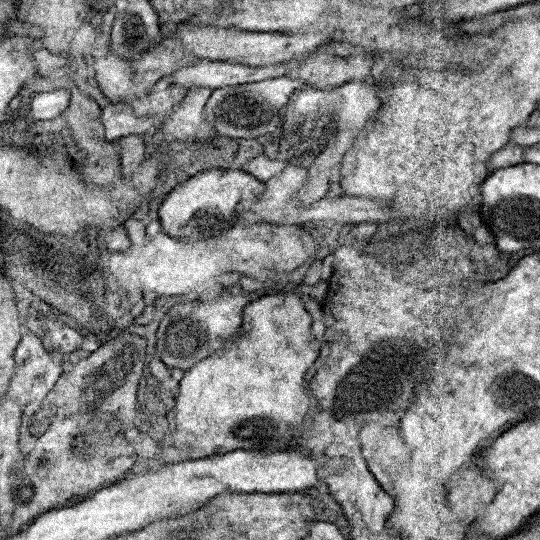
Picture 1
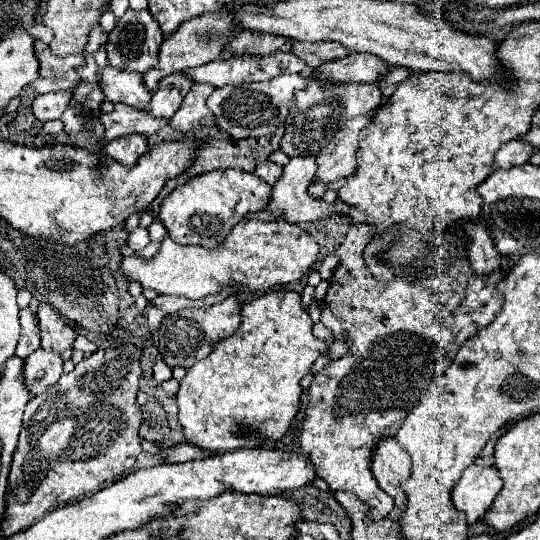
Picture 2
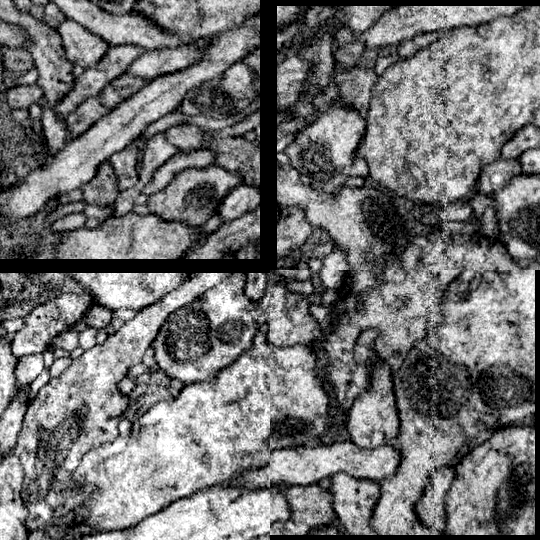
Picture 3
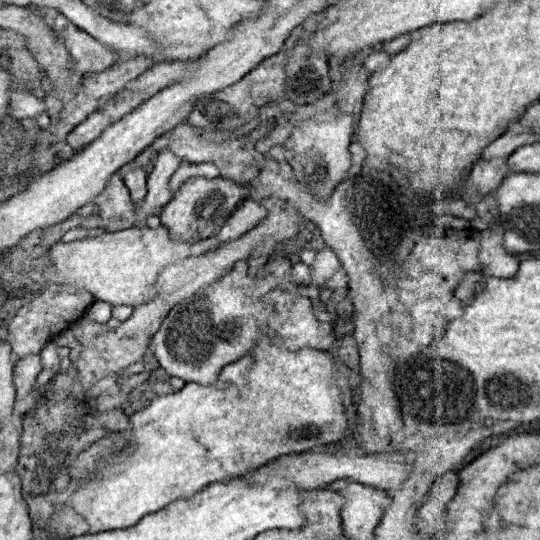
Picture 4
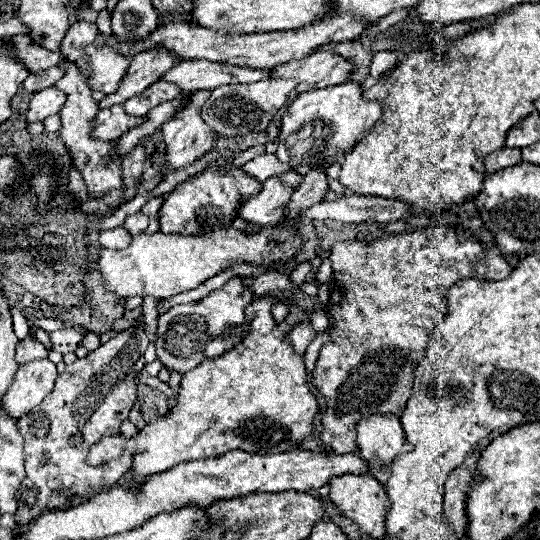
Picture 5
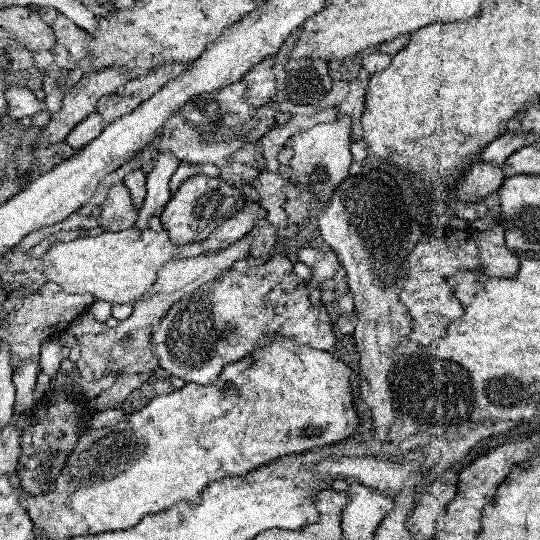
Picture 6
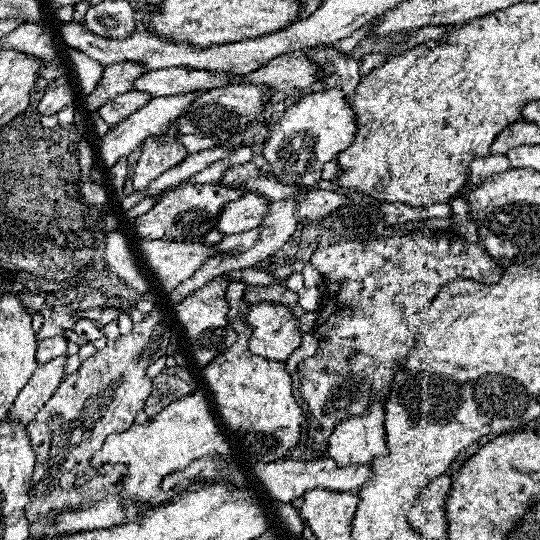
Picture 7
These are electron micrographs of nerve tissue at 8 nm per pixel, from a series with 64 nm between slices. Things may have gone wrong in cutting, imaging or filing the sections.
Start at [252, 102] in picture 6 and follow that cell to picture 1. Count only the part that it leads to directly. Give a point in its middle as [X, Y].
[325, 73]

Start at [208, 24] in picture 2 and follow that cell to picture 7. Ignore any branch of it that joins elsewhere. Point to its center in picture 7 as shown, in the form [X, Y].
[118, 79]

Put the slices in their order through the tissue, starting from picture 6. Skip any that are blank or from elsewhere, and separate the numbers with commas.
6, 4, 3, 7, 5, 1, 2

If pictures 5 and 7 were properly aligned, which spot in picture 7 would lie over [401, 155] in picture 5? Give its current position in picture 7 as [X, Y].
[392, 159]

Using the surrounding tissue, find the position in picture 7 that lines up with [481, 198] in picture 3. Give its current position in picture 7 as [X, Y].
[463, 197]

